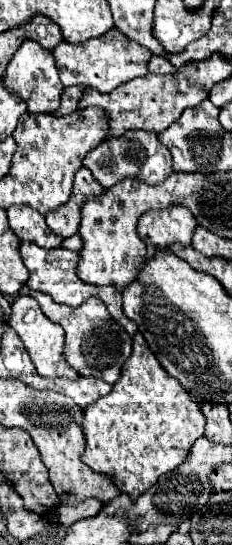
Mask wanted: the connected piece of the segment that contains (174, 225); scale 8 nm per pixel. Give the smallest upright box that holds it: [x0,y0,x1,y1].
[137,208,197,248]

